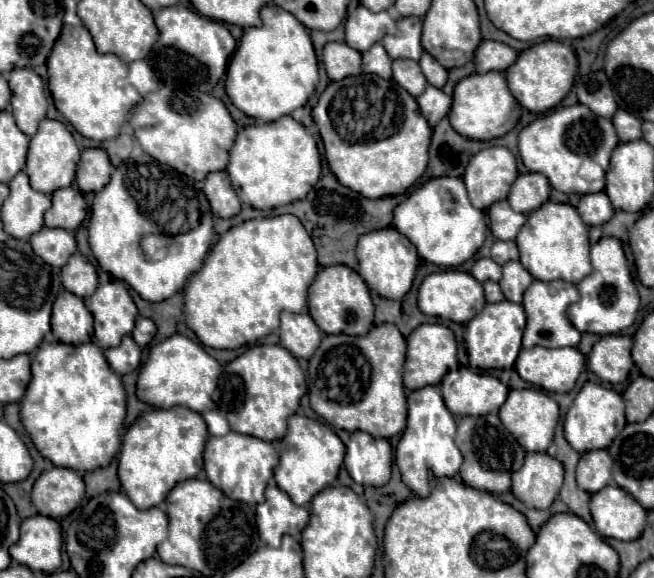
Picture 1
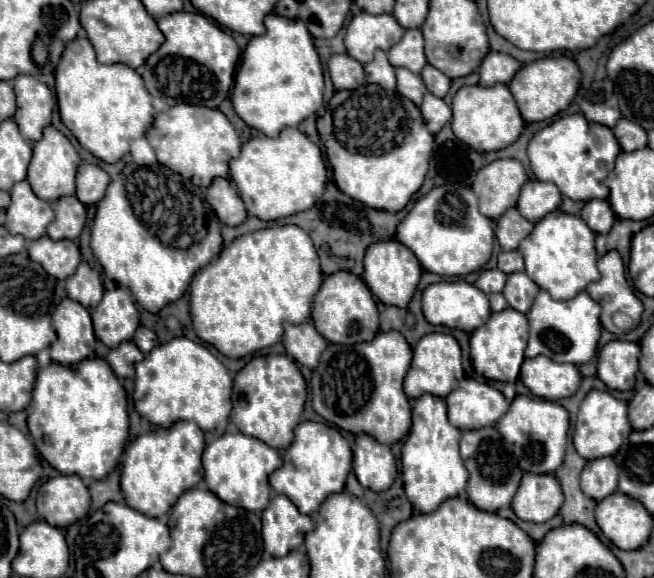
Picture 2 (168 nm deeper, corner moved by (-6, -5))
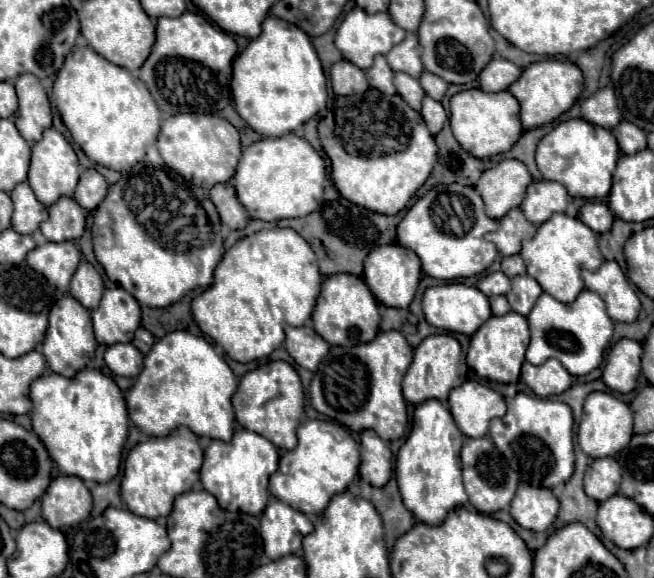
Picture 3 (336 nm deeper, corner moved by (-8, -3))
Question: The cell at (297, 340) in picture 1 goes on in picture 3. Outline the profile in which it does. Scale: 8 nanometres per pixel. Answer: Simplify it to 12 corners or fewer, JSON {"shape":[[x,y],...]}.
{"shape":[[312,325],[284,327],[286,351],[316,373],[330,345]]}

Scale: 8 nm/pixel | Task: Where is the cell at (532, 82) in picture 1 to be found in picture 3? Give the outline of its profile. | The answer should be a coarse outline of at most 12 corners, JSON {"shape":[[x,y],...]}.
{"shape":[[544,59],[508,91],[524,129],[556,121],[580,97],[582,71]]}

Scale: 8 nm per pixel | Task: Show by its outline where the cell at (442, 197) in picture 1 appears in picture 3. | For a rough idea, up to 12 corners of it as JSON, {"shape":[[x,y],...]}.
{"shape":[[420,197],[398,223],[398,243],[416,251],[434,279],[474,277],[498,251],[476,197],[474,225],[464,237],[442,233]]}

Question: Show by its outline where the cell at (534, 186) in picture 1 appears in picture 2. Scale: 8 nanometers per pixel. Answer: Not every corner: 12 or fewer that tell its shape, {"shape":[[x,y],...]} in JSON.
{"shape":[[534,179],[520,189],[516,207],[540,221],[560,207],[554,183]]}

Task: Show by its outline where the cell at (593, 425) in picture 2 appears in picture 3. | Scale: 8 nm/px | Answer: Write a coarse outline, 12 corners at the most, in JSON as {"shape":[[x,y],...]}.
{"shape":[[602,391],[586,397],[578,443],[612,457],[630,443],[632,411]]}

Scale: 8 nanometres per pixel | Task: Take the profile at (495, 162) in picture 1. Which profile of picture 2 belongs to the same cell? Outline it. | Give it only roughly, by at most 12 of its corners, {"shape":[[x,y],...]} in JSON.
{"shape":[[516,159],[484,165],[472,183],[480,213],[516,205],[526,171]]}

